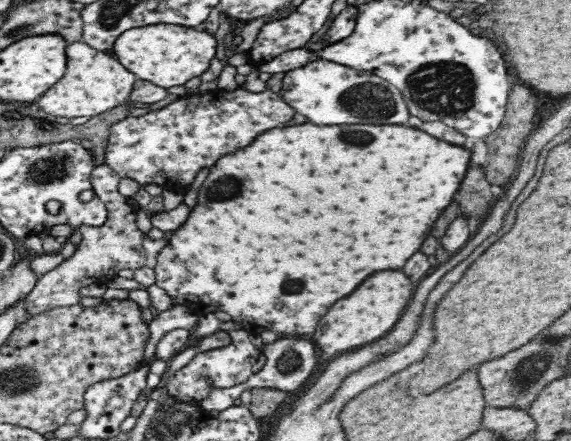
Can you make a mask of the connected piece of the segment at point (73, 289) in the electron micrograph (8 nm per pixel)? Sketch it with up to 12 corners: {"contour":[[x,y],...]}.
{"contour":[[94,165],[90,184],[108,211],[79,227],[74,253],[40,274],[26,319],[81,304],[81,289],[144,266],[144,235],[121,177]]}

